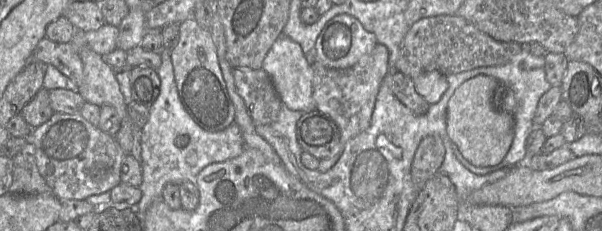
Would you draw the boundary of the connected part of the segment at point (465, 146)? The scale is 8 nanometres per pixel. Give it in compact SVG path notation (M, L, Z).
M478 75L461 84L452 95L447 109L447 133L463 157L478 167L502 162L514 139L514 116L497 110L493 104L499 81L492 76Z

